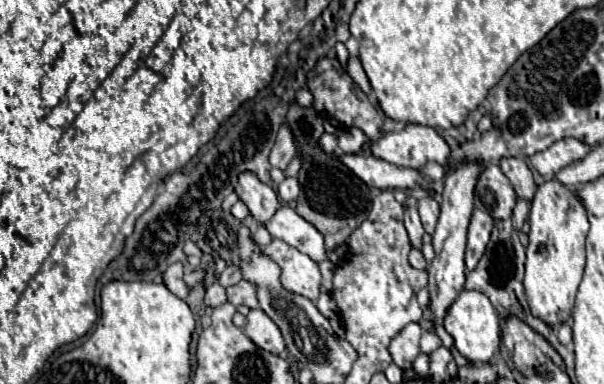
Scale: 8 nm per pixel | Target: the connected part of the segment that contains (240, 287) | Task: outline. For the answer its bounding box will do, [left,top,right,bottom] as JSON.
[226,281,258,309]

